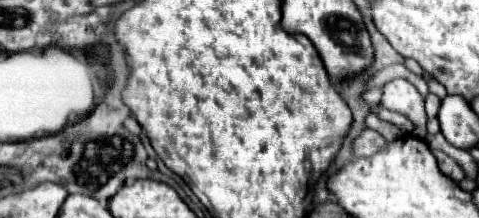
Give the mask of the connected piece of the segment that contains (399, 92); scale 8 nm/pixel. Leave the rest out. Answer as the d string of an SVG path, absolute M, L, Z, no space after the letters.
M392 79L382 85L382 99L380 105L398 113L404 113L414 123L414 135L424 139L426 137L426 113L424 113L424 99L418 89L406 79Z

